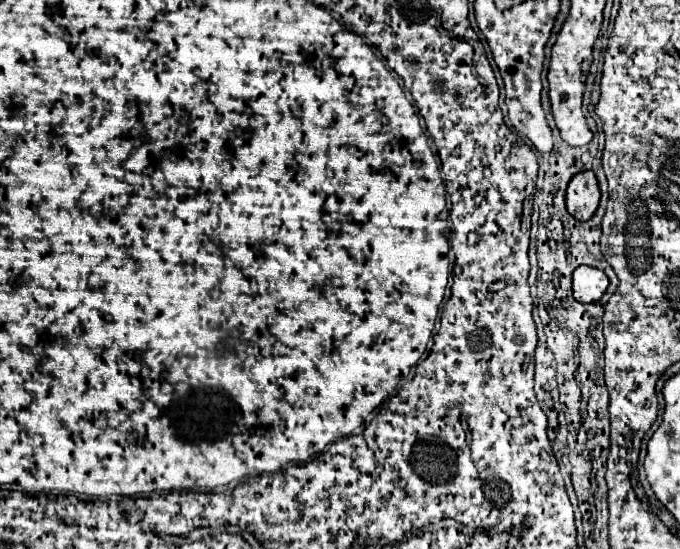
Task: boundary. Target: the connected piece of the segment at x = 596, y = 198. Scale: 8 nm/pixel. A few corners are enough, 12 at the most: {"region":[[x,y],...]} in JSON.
{"region":[[578,172],[566,188],[566,210],[588,220],[600,202],[594,172]]}

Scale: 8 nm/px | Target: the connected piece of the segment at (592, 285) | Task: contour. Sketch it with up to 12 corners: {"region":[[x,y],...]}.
{"region":[[578,266],[572,292],[578,302],[602,298],[608,276],[592,266]]}

